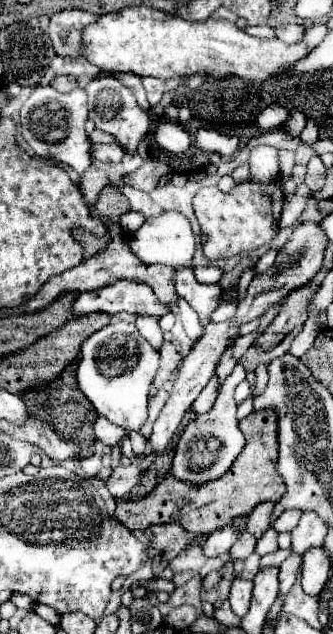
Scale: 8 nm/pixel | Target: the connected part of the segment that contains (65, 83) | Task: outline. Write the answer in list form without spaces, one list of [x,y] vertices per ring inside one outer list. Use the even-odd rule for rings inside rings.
[[[60,75],[60,77],[56,77],[50,85],[52,85],[54,89],[62,91],[62,93],[68,93],[68,91],[72,91],[72,89],[76,89],[76,87],[78,87],[78,81],[76,81],[76,77],[70,77],[70,75]]]

